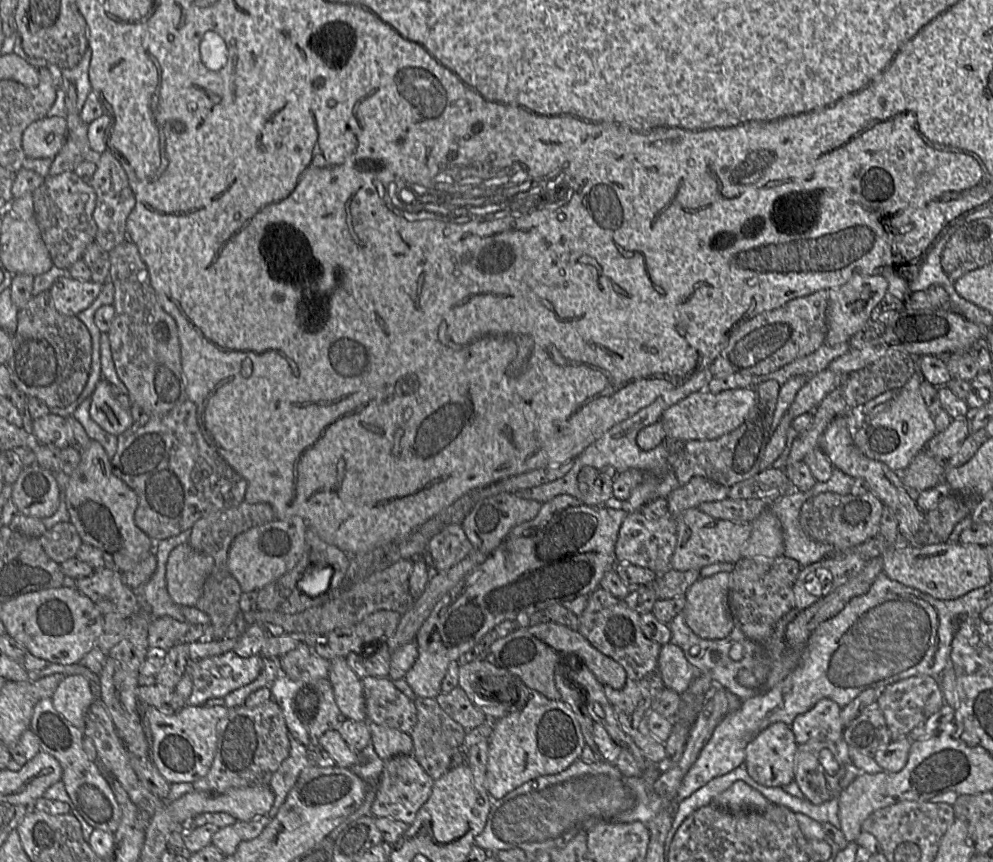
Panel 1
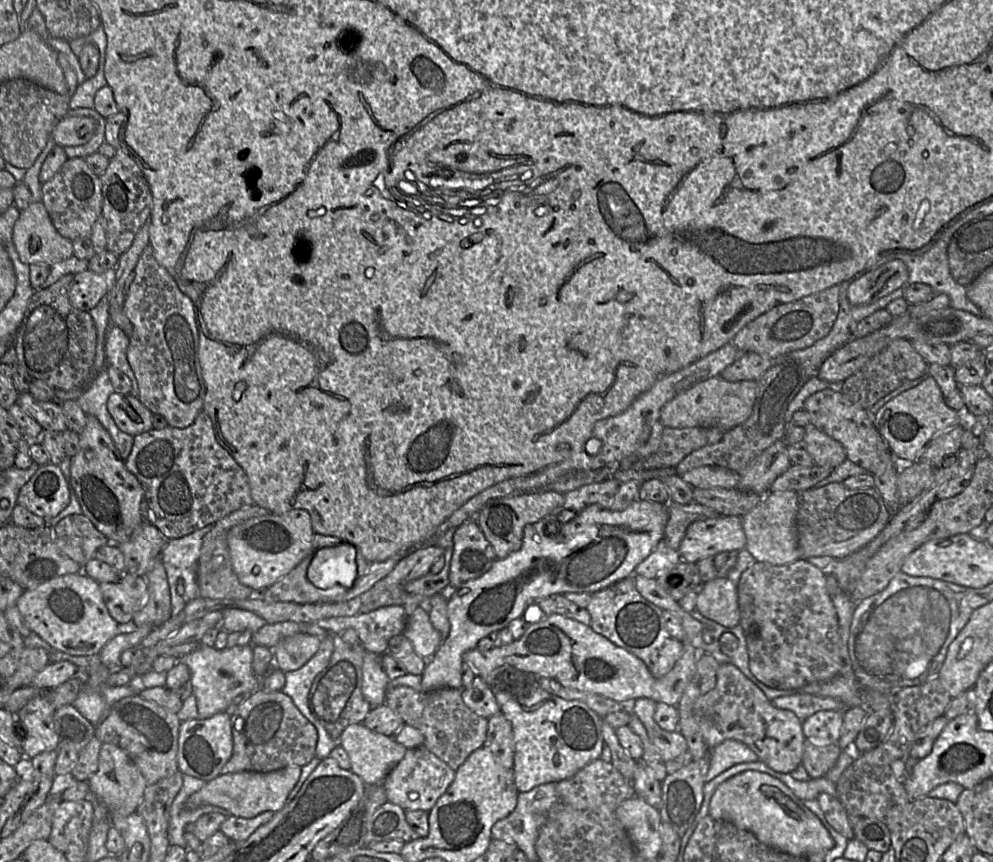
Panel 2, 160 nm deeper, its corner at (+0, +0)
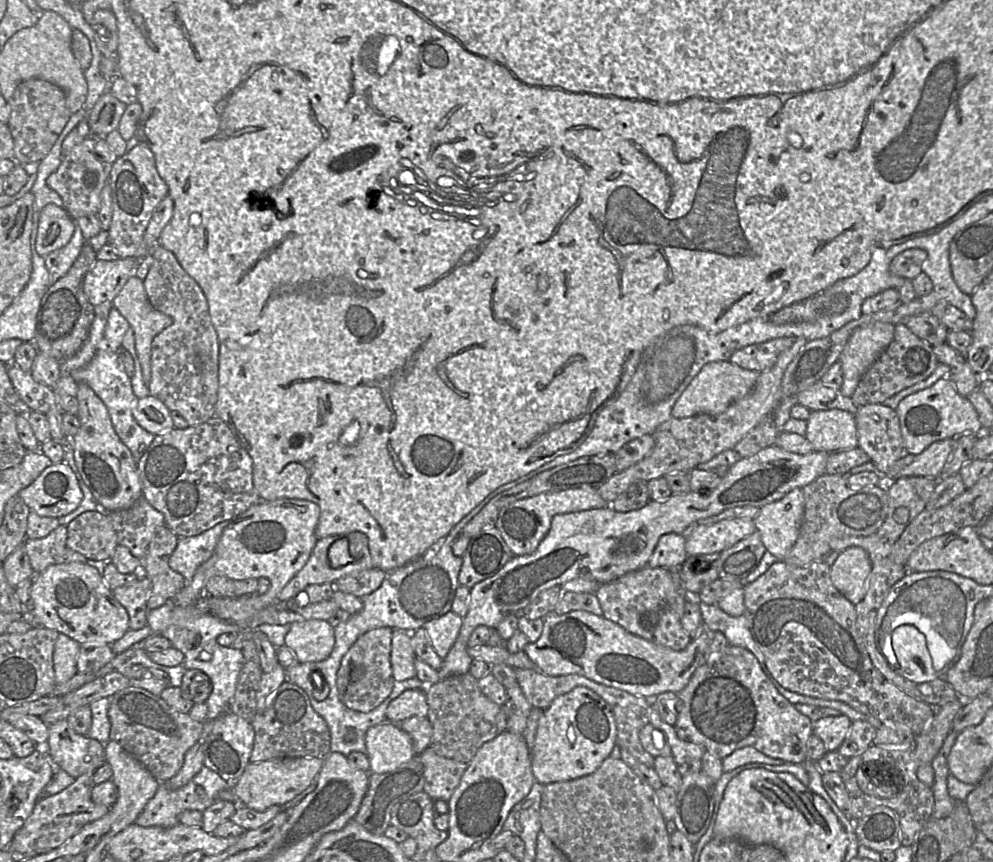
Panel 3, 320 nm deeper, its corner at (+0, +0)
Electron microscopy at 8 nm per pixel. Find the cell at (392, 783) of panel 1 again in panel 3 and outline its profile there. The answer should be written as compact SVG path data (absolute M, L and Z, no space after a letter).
M430 747L419 757L424 765L423 791L434 800L448 801L458 787L468 764L439 756Z

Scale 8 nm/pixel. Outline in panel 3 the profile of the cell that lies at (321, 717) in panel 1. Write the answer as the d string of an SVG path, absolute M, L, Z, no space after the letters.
M390 627L372 629L361 635L341 660L337 672L339 698L349 709L367 713L379 706L392 692L395 680L390 661L391 643L394 630Z

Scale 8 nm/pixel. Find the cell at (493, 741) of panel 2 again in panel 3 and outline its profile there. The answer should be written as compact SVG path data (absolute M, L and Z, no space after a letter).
M517 681L507 689L507 699L502 707L507 718L506 730L514 734L523 734L532 706Z

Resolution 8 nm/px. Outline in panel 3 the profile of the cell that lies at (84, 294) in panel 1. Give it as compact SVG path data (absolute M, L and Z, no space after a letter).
M136 257L106 261L97 260L83 279L83 291L88 301L97 306L112 302L140 264Z

